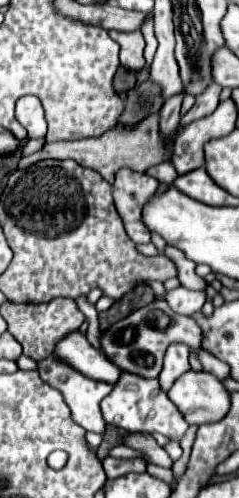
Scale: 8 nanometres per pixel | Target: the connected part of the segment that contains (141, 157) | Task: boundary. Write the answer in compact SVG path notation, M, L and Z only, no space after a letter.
M147 115L141 119L141 123L135 125L115 125L99 139L79 139L79 141L59 141L59 143L45 143L39 153L33 153L31 157L21 157L19 167L29 167L41 159L73 159L83 167L89 167L103 175L109 183L113 183L113 175L121 167L129 167L133 171L145 171L151 165L163 163L171 157L171 145L167 145L159 137L157 129L159 115Z

